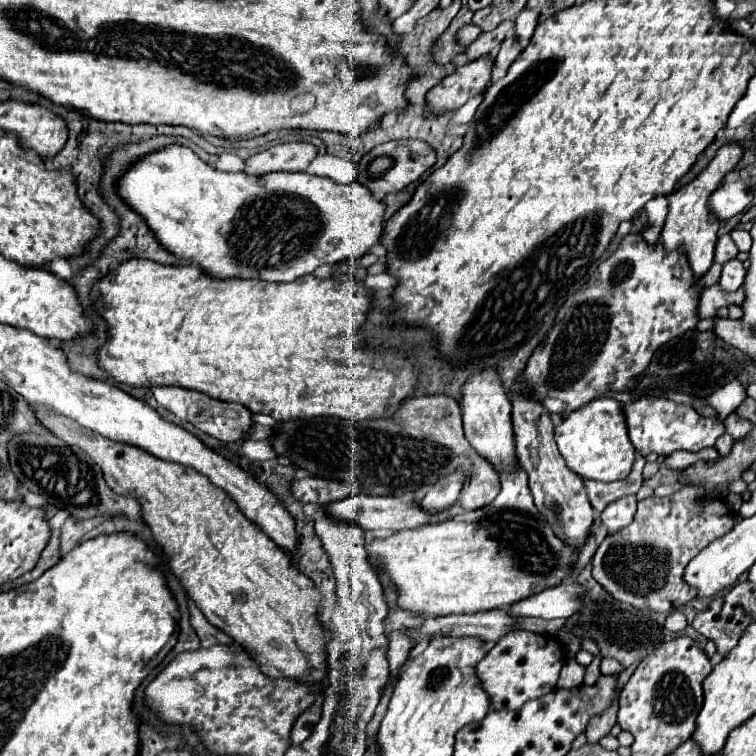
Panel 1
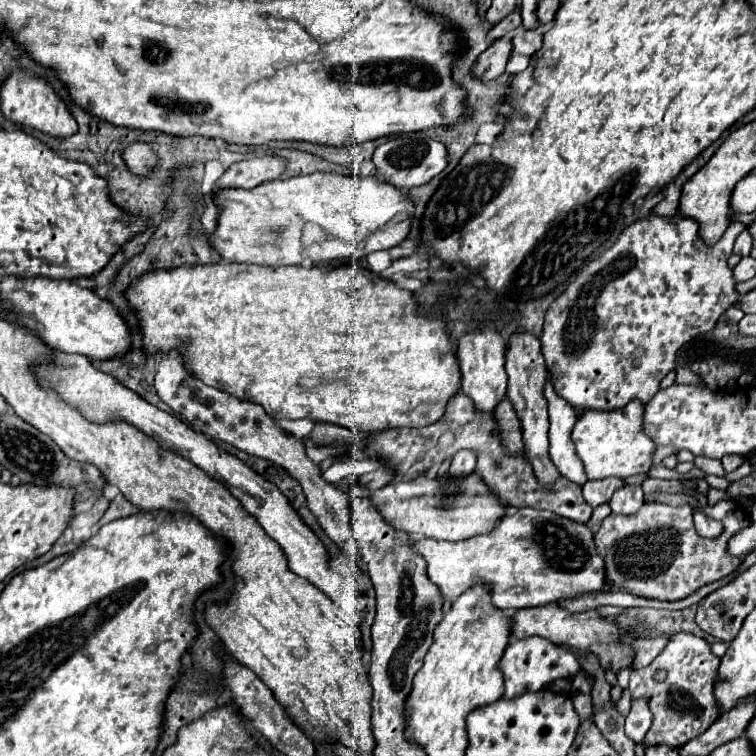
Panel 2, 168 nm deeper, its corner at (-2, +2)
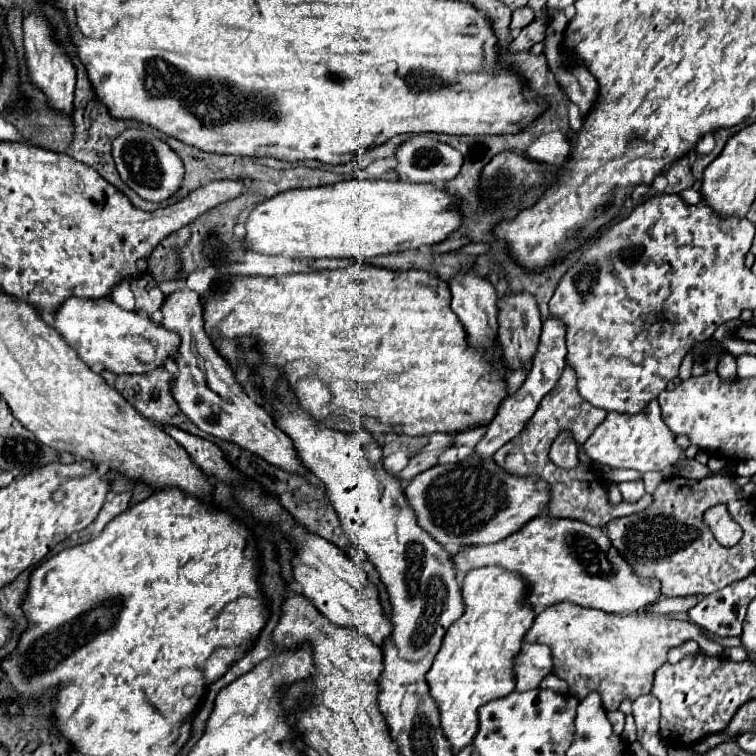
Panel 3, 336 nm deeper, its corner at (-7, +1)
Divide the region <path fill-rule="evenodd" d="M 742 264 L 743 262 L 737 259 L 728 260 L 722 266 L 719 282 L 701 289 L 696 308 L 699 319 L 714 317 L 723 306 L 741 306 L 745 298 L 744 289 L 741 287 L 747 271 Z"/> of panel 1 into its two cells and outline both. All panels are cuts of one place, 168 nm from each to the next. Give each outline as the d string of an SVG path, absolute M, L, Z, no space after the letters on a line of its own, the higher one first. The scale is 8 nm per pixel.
M737 259L728 260L722 266L718 284L720 289L727 293L737 292L743 286L746 271L743 262Z
M714 284L706 289L701 289L698 297L696 316L699 319L712 318L717 315L718 309L723 306L734 304L741 306L745 298L744 289L740 288L737 292L727 293L720 289L720 285Z

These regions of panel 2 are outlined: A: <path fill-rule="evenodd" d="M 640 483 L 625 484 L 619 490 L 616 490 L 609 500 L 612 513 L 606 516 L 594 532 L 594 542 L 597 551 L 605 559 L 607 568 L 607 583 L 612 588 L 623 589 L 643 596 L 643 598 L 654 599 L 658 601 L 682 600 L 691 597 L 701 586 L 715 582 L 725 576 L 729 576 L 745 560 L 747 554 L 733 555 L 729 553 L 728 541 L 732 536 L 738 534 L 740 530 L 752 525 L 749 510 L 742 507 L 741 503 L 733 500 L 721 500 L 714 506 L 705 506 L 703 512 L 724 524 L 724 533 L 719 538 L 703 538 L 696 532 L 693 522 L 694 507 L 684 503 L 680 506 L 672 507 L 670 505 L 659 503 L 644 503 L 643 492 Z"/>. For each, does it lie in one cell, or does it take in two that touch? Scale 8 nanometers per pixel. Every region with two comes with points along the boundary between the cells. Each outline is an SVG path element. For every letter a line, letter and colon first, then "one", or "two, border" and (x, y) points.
A: two, border (644, 504), (633, 513), (612, 513)

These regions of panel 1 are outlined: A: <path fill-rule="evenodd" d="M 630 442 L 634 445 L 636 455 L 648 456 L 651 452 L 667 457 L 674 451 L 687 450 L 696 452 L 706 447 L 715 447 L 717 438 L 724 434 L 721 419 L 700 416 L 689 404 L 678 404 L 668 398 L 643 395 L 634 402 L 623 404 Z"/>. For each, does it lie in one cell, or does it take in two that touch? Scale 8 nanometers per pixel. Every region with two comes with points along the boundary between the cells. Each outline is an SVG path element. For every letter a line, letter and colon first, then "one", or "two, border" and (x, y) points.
A: one

